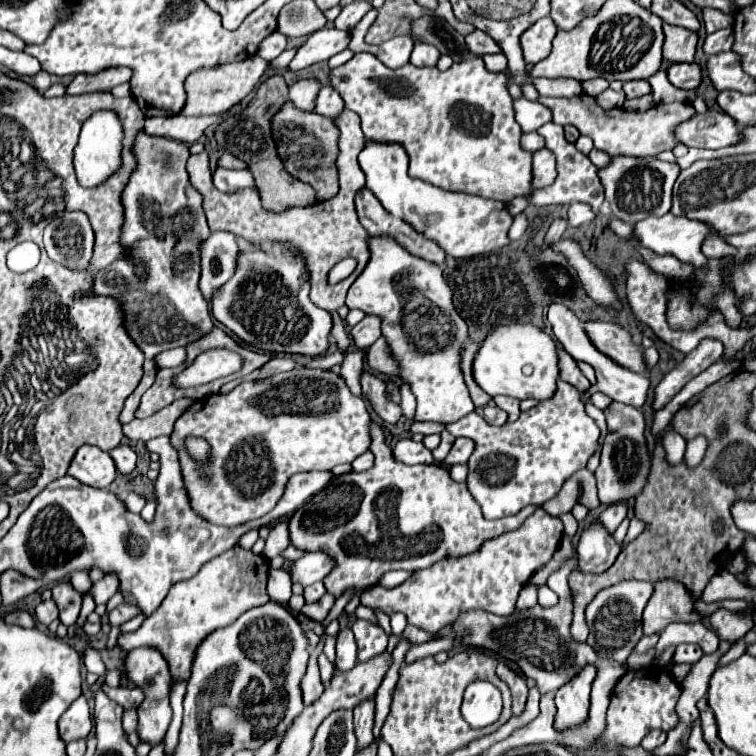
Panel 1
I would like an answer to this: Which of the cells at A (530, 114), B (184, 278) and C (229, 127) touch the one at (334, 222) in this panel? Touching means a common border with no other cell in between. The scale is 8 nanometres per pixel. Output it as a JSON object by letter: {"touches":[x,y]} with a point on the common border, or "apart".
{"A":"apart","B":{"touches":[186,168]},"C":{"touches":[282,208]}}

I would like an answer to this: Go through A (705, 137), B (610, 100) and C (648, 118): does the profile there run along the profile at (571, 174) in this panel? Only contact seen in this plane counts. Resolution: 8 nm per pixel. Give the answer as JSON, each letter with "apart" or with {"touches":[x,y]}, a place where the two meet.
{"A":"apart","B":"apart","C":{"touches":[557,123]}}

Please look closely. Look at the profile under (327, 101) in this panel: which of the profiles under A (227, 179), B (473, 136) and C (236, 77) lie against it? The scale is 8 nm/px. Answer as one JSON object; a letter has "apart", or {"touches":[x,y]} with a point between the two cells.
{"A":"apart","B":{"touches":[338,94]},"C":"apart"}

